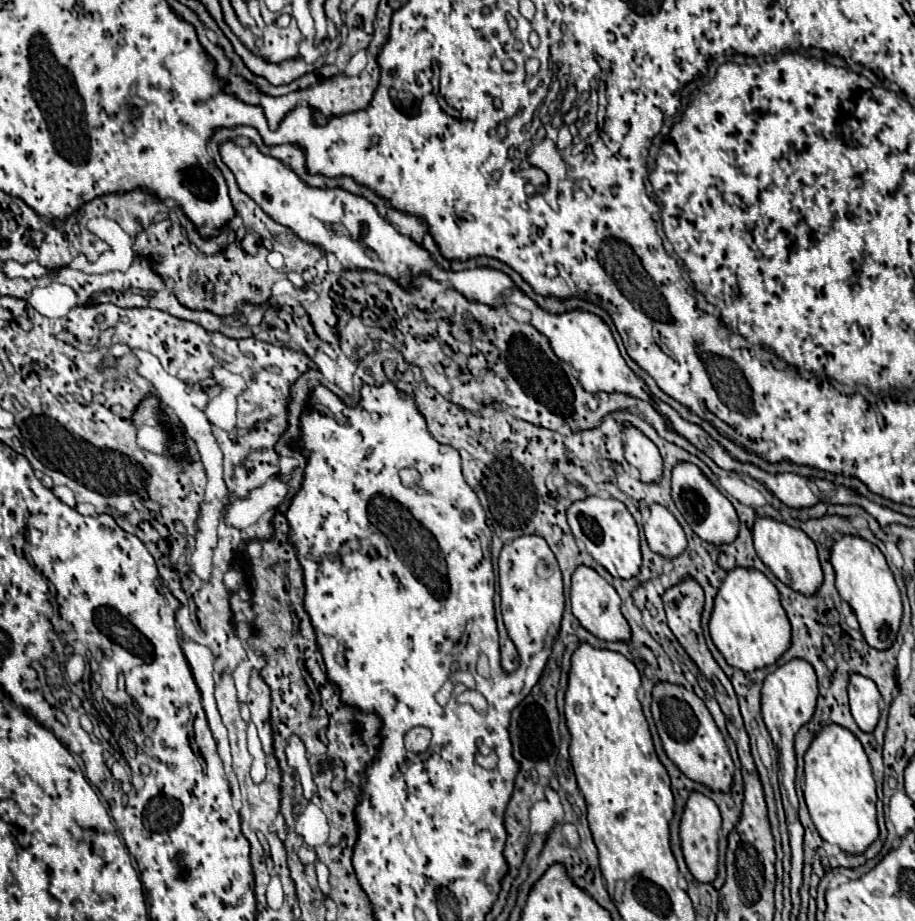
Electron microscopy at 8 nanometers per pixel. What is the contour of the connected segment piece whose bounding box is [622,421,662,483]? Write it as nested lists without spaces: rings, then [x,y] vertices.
[[[622,423],[624,425],[624,455],[626,461],[640,471],[640,479],[646,483],[652,483],[660,479],[662,475],[662,457],[658,447],[632,423]]]

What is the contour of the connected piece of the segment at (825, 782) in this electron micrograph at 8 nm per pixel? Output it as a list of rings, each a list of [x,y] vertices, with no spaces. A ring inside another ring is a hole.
[[[836,723],[822,727],[804,755],[804,799],[820,837],[848,853],[864,853],[878,837],[876,783],[862,743]]]

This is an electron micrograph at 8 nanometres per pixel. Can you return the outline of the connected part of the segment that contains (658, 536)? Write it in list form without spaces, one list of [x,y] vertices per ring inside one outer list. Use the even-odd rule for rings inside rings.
[[[650,505],[650,519],[644,523],[648,545],[654,553],[676,557],[686,547],[686,535],[676,517],[662,505]]]

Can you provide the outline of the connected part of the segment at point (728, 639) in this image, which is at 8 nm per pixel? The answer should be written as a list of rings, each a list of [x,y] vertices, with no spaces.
[[[736,567],[728,571],[714,599],[708,627],[712,641],[724,655],[726,663],[742,671],[756,671],[760,667],[772,665],[790,643],[790,623],[786,611],[780,605],[776,587],[762,571],[748,567]]]

